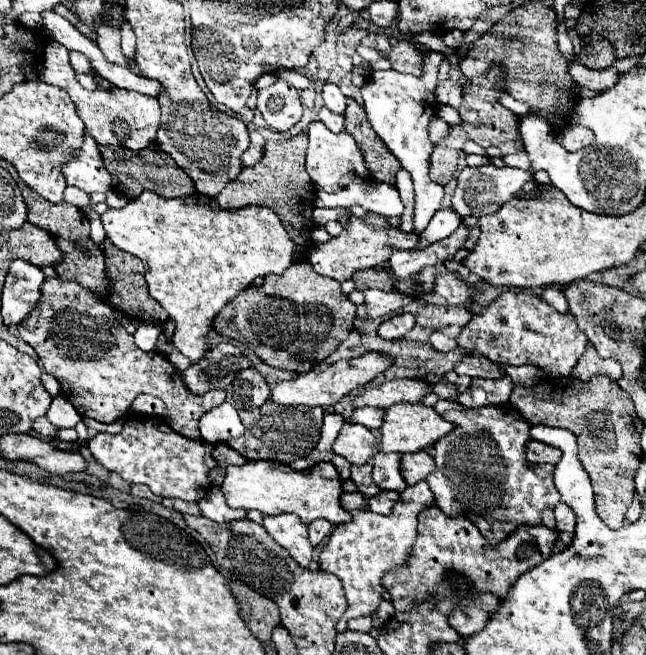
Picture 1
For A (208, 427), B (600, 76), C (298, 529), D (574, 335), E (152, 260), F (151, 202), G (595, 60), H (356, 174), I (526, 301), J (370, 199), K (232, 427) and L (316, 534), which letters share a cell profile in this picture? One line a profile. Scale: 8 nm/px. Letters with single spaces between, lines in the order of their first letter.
A K
B
C
D I
E F
G
H
J
L

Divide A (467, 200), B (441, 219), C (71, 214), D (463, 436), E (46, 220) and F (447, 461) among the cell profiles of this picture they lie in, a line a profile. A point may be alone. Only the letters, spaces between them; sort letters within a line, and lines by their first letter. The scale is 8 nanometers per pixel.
A
B
C E
D F

